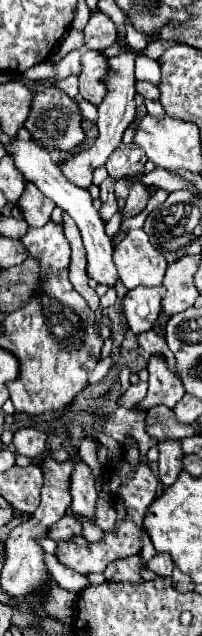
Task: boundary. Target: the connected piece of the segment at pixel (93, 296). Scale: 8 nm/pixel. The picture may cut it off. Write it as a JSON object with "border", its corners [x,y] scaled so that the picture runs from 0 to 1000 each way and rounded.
{"border":[[[312,335],[312,360],[322,360],[332,376],[351,379],[356,398],[337,421],[342,442],[351,442],[361,451],[421,467],[421,473],[441,476],[441,483],[450,483],[460,489],[480,489],[480,483],[490,483],[490,464],[470,461],[460,451],[431,448],[431,409],[411,376],[401,376],[401,366],[391,366],[371,347],[342,341],[342,335]]]}

